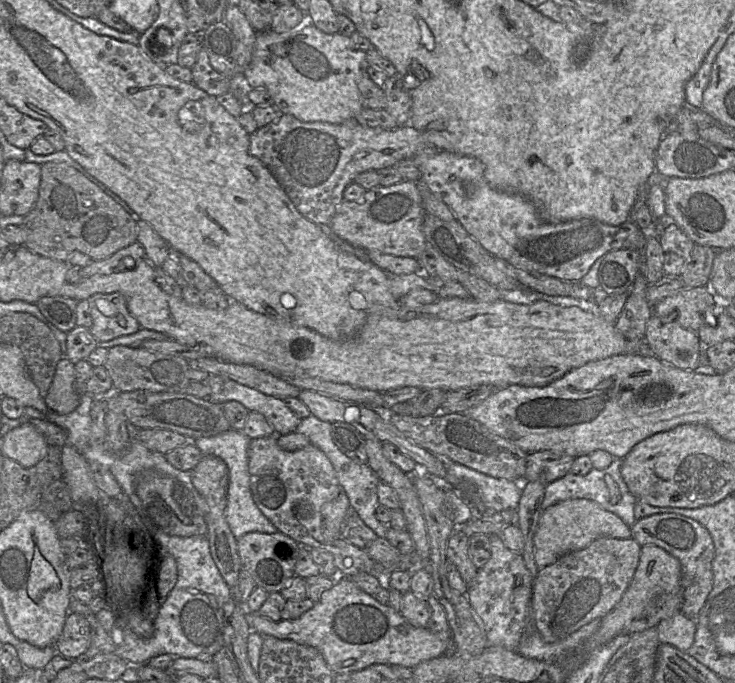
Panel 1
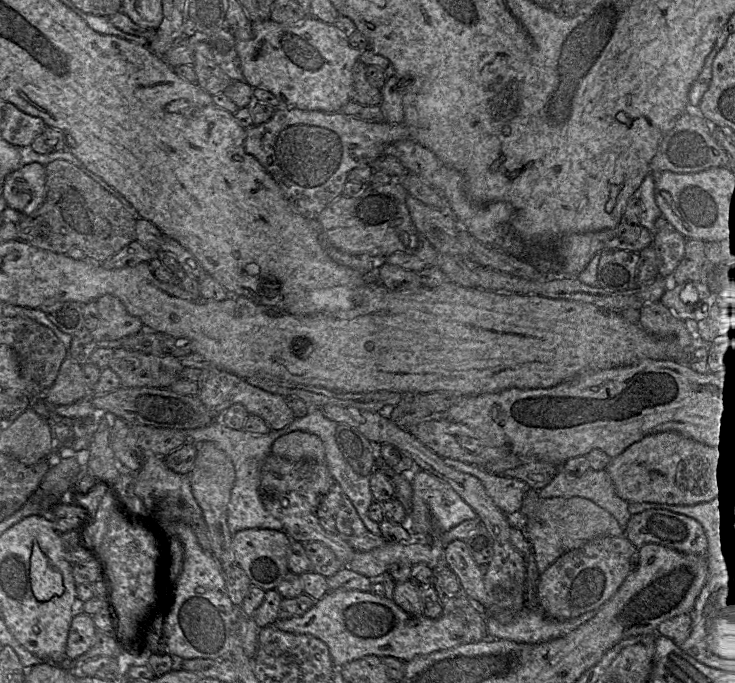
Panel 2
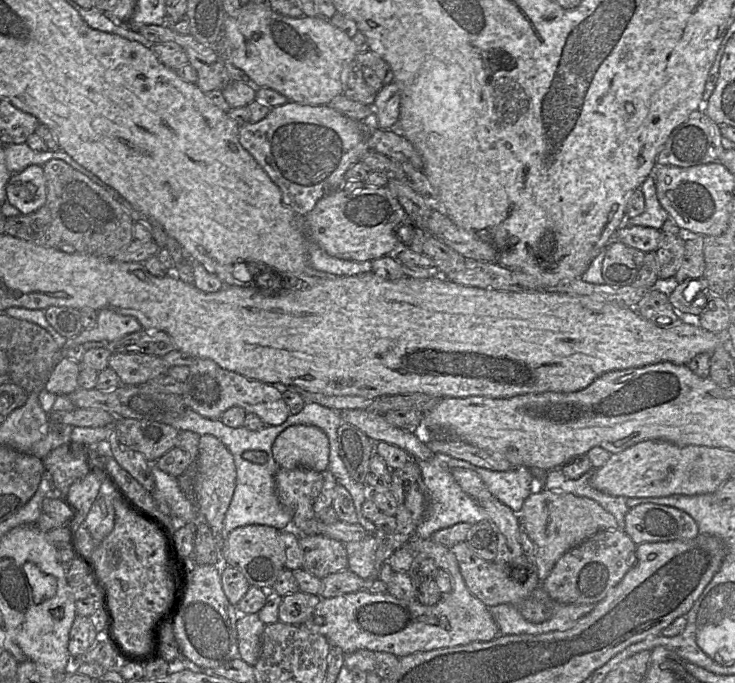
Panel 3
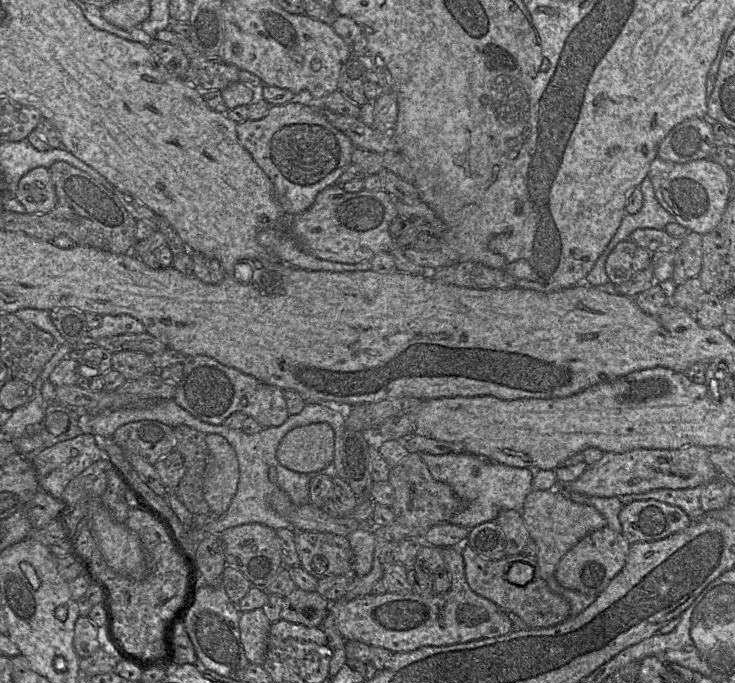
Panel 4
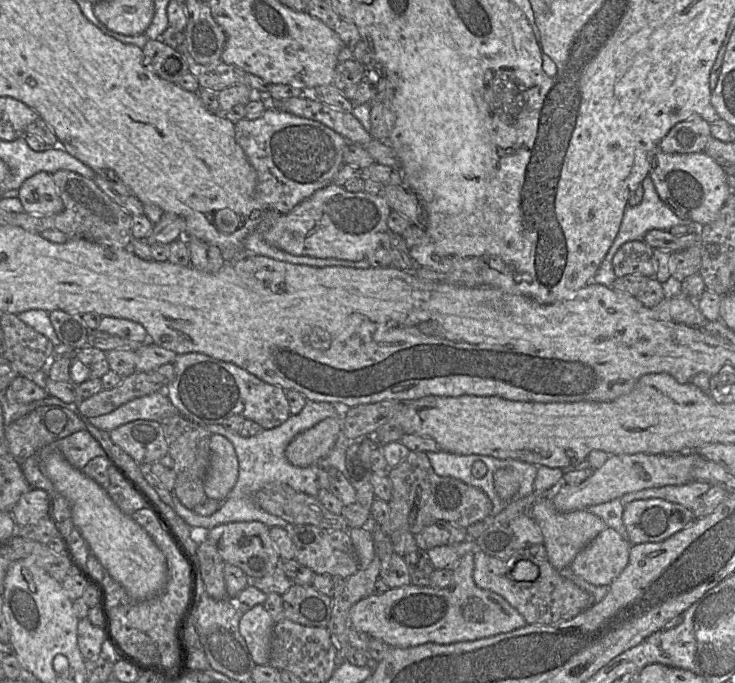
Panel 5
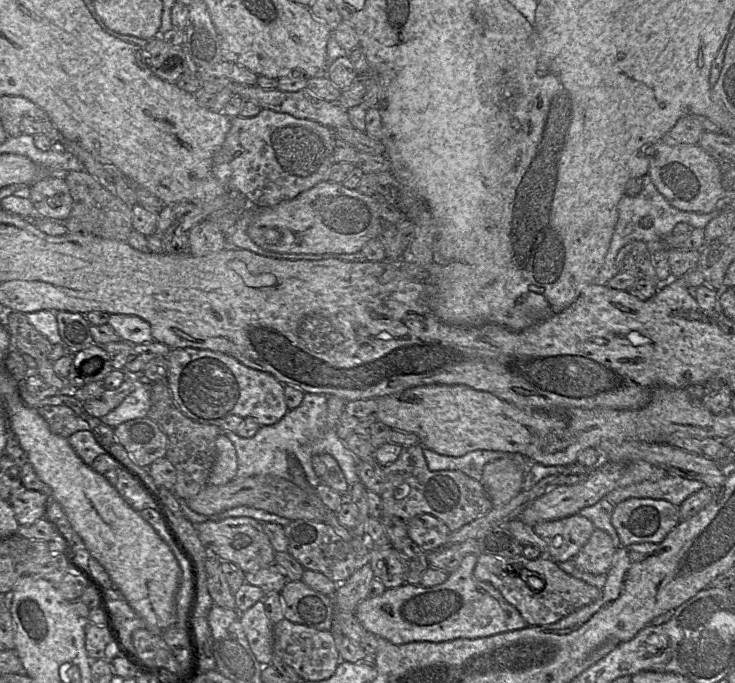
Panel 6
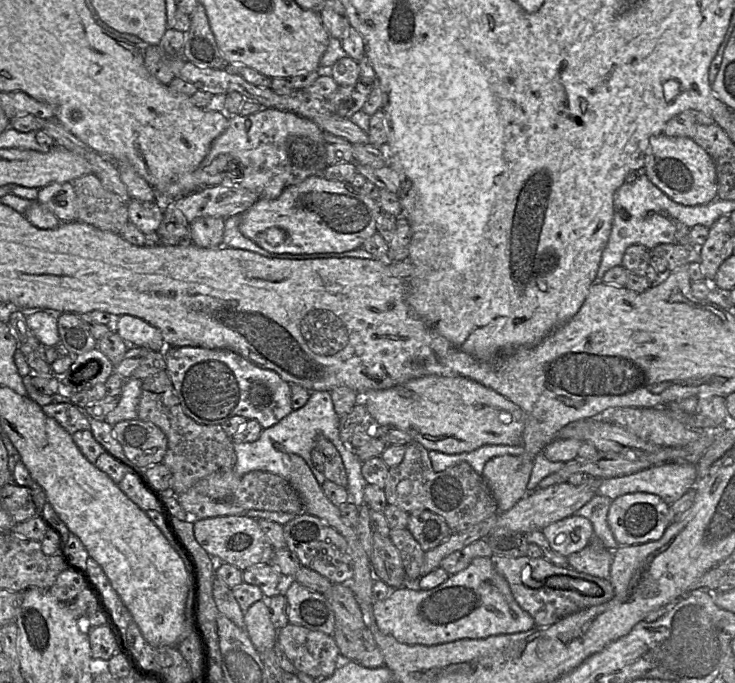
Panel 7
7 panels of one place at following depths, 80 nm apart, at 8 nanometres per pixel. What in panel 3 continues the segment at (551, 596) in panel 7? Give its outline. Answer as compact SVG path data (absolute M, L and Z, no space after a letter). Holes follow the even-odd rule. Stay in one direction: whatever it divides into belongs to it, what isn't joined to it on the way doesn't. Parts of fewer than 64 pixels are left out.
M459 542L450 549L455 554L468 590L488 608L500 604L513 605L527 621L532 623L544 622L552 616L551 609L532 596L533 590L540 585L540 581L537 577L535 564L531 563L527 557L522 556L509 564L498 564L485 561L475 555L466 542ZM517 567L523 567L527 570L527 578L523 582L517 582L510 577L510 570Z

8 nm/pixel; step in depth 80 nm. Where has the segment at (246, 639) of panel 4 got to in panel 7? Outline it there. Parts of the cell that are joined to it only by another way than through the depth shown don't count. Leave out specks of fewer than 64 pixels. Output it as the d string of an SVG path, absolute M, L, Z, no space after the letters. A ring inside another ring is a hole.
M259 600L248 608L244 613L244 623L245 631L259 653L275 651L278 630L270 620L264 601Z

